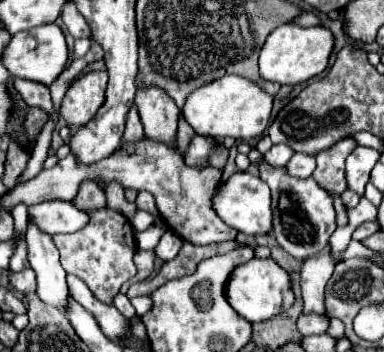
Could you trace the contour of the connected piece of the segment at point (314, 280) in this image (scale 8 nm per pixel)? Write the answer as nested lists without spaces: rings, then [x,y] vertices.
[[[328,251],[304,259],[300,271],[300,287],[304,297],[304,311],[324,313],[324,287],[332,277],[336,261]]]

